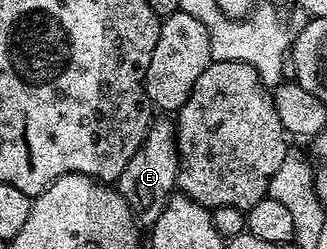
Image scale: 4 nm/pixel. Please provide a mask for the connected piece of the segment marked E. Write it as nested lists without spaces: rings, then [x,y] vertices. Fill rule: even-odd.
[[[158,118],[151,122],[142,147],[136,149],[132,161],[124,165],[124,173],[120,173],[116,181],[116,189],[134,212],[137,222],[142,225],[153,225],[156,217],[160,217],[164,205],[175,194],[178,181],[178,133],[175,124],[166,120],[169,118]]]

